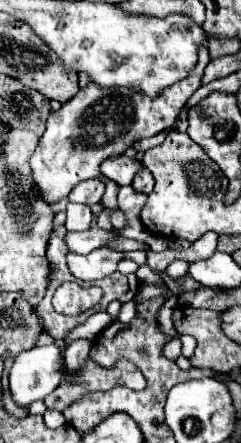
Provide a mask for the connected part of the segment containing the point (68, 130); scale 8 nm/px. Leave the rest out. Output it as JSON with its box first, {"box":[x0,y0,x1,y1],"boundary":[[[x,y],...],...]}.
{"box":[30,48,210,206],"boundary":[[[202,48],[198,66],[190,72],[190,78],[166,88],[164,94],[160,94],[156,100],[142,94],[132,94],[128,88],[102,88],[94,82],[88,82],[88,86],[70,98],[70,102],[64,102],[60,110],[48,116],[46,132],[30,158],[32,182],[40,198],[50,206],[60,202],[78,182],[98,178],[102,174],[100,164],[108,156],[122,154],[134,142],[170,128],[176,122],[178,112],[200,88],[200,78],[208,62],[210,56]]]}

